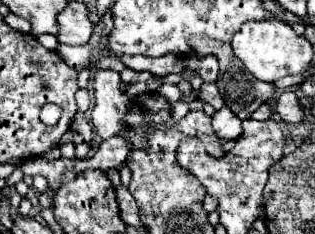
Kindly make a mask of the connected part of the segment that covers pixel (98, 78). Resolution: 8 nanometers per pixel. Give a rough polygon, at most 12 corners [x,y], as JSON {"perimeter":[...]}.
{"perimeter":[[112,69],[92,77],[92,123],[102,139],[120,133],[128,95]]}

